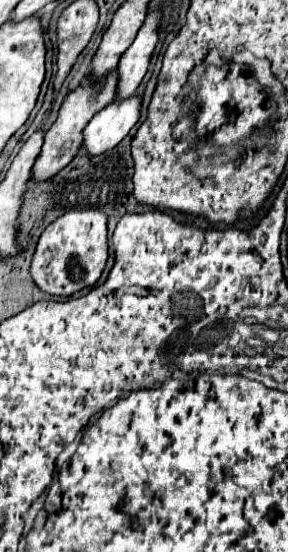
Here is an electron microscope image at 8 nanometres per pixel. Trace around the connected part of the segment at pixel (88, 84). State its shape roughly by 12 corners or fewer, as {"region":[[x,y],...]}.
{"region":[[117,68],[71,90],[33,168],[41,182],[65,168],[87,122],[115,98]]}

